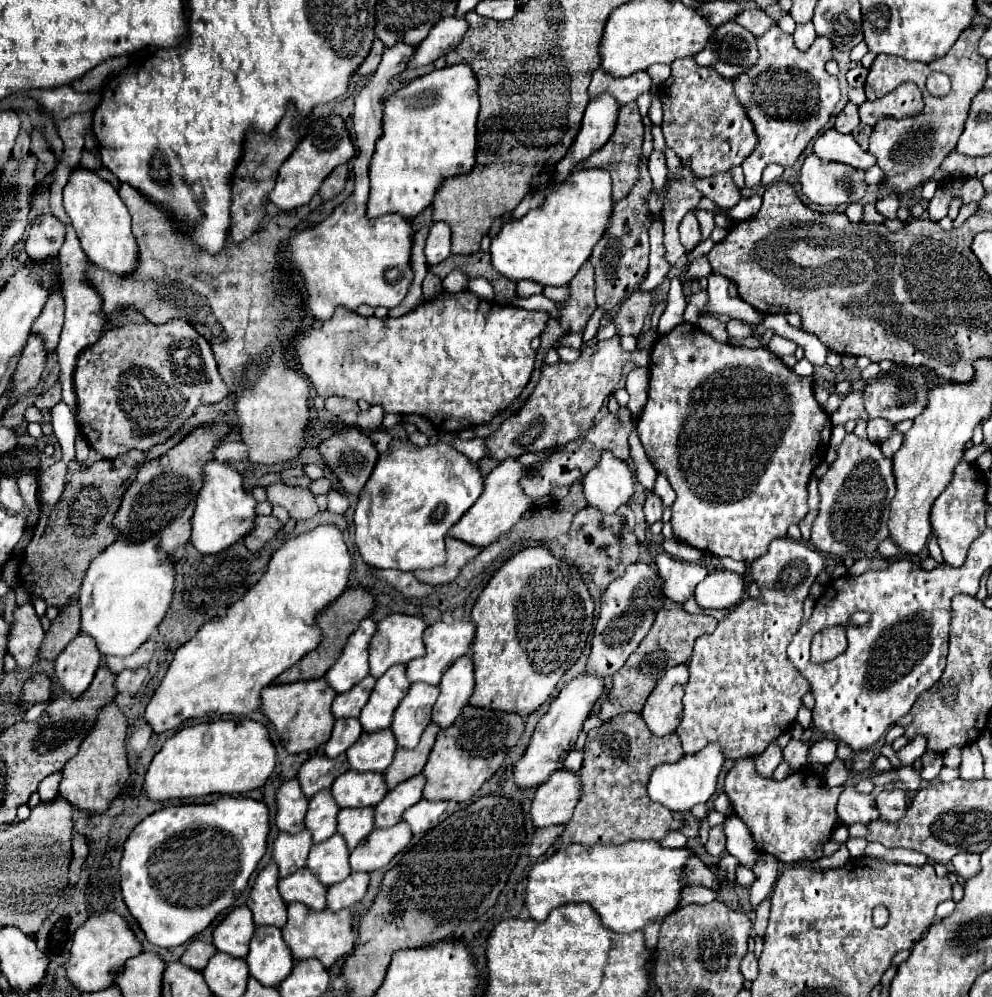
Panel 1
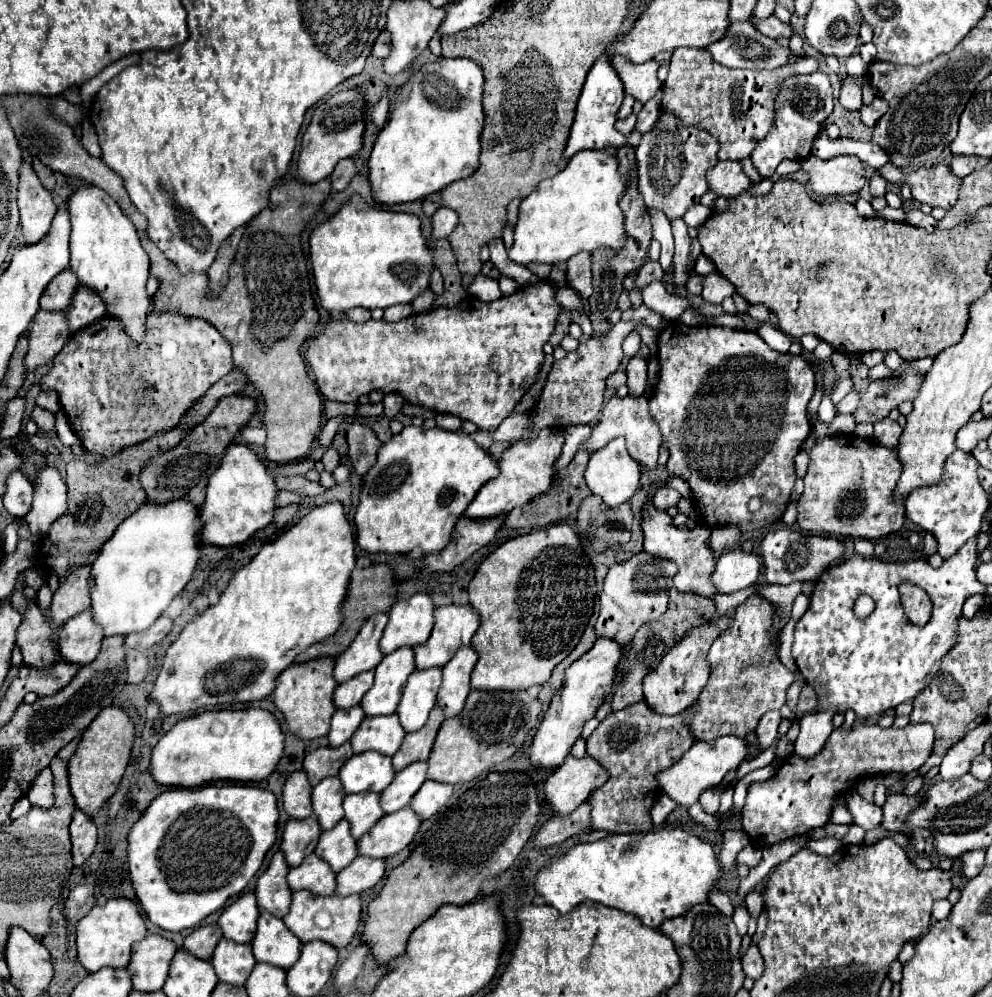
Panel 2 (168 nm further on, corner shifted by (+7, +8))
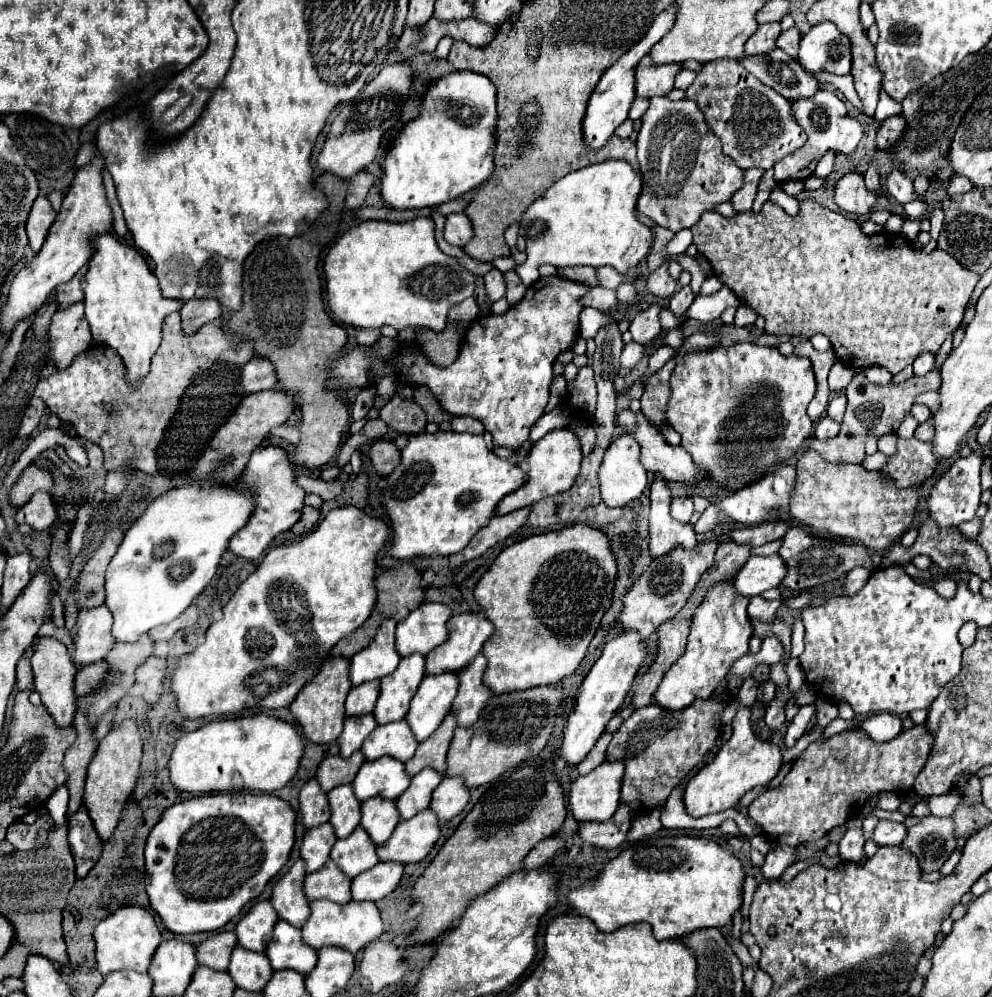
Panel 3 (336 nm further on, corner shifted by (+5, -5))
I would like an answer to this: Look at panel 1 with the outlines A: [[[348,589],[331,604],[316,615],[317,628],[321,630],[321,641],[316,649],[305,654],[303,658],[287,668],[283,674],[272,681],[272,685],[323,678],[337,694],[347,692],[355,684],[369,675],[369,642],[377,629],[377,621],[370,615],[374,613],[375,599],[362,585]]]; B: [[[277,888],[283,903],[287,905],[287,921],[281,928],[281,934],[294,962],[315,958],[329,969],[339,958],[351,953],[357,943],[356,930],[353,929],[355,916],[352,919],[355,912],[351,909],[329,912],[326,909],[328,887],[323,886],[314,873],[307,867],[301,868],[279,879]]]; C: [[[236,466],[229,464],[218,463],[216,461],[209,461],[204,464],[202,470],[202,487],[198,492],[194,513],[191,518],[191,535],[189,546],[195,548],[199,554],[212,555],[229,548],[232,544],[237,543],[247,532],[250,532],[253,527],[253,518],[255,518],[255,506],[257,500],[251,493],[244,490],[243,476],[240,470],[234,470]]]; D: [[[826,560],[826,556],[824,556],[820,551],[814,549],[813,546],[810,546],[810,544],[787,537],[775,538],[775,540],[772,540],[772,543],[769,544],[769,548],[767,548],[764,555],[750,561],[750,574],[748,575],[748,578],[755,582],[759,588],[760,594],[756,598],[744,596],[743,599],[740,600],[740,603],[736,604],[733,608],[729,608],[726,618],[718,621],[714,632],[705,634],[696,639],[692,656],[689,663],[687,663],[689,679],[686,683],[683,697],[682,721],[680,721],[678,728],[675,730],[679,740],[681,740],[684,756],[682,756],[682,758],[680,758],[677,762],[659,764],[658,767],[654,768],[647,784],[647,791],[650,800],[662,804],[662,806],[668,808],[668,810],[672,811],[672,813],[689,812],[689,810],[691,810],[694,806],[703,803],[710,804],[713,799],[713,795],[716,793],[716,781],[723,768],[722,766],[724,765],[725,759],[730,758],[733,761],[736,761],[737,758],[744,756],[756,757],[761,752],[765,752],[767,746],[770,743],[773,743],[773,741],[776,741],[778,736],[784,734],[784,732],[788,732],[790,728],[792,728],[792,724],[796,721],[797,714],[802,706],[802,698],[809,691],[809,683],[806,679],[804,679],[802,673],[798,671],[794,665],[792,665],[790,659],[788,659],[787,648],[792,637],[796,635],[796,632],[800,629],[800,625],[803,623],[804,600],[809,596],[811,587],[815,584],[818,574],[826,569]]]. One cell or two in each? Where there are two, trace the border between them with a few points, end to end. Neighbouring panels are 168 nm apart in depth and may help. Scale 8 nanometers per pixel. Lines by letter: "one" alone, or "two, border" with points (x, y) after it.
A: two, border (369, 616), (366, 616), (345, 640), (340, 655), (325, 672), (324, 676)
B: two, border (287, 905), (290, 902), (299, 902), (305, 904), (311, 910), (325, 909)
C: one
D: two, border (684, 755), (694, 753), (707, 743), (716, 743), (721, 748), (725, 758)

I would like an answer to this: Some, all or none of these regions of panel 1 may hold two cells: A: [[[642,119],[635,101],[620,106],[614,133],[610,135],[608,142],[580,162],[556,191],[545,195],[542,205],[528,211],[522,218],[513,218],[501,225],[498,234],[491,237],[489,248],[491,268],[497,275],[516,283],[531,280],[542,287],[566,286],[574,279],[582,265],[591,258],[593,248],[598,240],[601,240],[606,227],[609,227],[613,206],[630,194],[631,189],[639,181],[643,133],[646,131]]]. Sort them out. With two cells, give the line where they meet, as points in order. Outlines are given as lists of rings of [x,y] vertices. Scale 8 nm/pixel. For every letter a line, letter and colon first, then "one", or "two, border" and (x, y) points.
A: two, border (573, 172), (593, 167), (605, 169), (609, 173), (611, 199), (614, 203)

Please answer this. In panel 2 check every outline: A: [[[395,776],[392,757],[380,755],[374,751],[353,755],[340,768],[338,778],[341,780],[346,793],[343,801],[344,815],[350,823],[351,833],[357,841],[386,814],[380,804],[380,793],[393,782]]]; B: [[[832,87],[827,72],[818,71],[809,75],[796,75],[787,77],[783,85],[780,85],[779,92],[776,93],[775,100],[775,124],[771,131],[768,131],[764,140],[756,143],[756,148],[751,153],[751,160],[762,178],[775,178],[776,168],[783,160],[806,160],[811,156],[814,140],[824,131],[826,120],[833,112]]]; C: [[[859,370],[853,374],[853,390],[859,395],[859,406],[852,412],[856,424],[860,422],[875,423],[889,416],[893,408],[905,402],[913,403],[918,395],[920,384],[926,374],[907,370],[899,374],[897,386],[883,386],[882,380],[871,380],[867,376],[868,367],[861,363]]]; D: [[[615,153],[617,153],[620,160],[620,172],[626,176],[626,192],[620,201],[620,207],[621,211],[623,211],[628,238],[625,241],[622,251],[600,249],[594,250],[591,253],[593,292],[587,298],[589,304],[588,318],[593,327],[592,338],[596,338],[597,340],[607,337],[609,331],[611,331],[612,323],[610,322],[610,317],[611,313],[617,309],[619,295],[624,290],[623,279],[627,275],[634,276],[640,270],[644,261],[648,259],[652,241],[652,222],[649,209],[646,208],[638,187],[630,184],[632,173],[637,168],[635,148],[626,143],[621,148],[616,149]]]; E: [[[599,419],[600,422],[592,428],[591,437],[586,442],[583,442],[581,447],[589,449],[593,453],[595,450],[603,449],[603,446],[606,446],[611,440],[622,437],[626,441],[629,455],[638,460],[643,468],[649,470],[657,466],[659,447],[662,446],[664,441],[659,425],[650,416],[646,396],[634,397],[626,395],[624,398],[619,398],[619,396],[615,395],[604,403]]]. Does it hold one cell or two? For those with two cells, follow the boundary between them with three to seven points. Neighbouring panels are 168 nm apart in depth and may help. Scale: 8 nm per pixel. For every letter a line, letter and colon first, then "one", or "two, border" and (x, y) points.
A: two, border (379, 793), (369, 790), (346, 794)
B: one
C: one
D: one
E: one

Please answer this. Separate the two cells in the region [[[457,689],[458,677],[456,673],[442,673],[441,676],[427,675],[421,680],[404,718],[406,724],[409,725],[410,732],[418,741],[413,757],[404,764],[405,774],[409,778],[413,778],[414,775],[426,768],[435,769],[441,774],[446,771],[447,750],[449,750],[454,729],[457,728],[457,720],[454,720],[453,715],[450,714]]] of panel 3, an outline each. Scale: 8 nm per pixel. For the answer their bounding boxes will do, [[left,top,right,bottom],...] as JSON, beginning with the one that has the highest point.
[[404,673,458,742],[404,714,457,778]]

